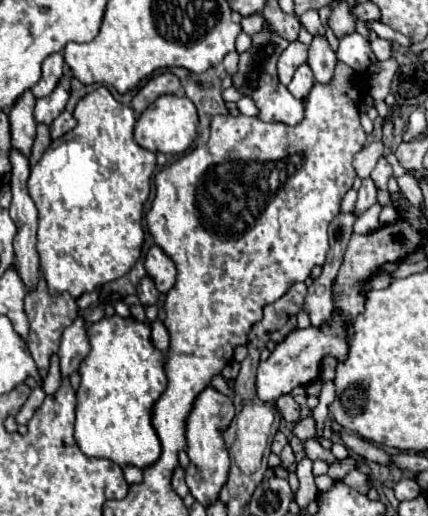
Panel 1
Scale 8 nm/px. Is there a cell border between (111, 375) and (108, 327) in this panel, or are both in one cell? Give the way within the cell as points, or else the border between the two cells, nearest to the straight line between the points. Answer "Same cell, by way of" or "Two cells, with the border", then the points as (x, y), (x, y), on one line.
Same cell, by way of (105, 356)

